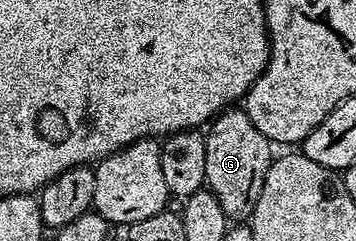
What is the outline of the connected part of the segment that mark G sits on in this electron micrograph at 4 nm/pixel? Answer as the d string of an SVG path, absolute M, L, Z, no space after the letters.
M230 107L213 118L211 128L205 133L205 146L205 183L209 192L217 196L219 207L223 207L230 222L248 222L255 211L255 203L259 203L263 179L267 179L267 171L275 159L274 146L257 130L255 123L251 123L251 119L241 107Z

